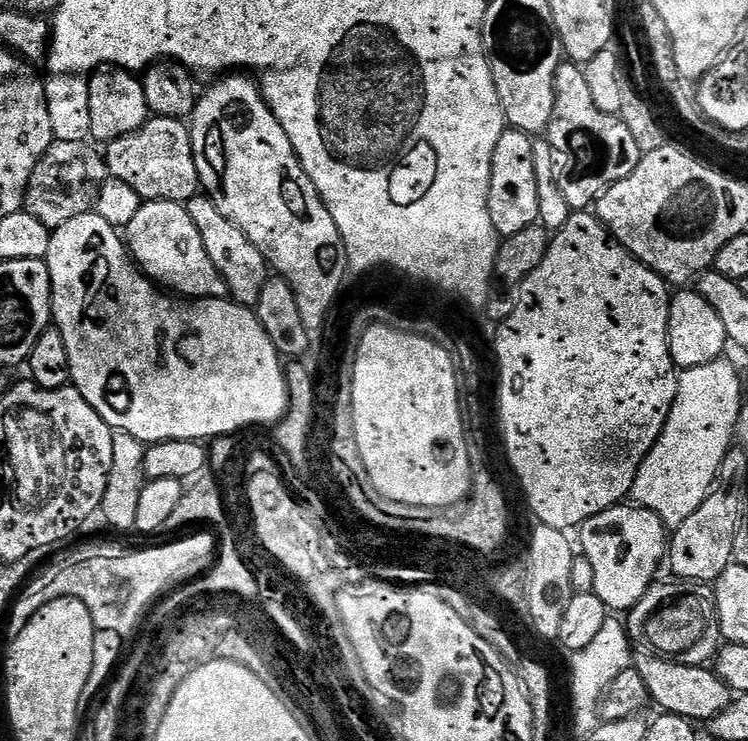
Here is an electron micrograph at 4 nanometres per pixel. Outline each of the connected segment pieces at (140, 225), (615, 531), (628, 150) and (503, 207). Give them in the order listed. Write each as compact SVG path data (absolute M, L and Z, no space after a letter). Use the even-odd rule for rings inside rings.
M165 200L141 203L126 227L126 243L136 267L161 289L194 300L222 300L228 296L228 283L218 274L218 266L210 262L210 254L202 246L202 234L198 234L198 226L194 226L185 205Z
M621 502L581 524L578 535L579 551L594 569L592 591L613 613L627 613L657 579L656 571L666 560L669 529L654 510L646 510L632 502Z
M561 62L554 88L554 114L546 129L546 139L556 157L562 198L574 210L588 210L611 184L622 182L634 171L640 164L641 152L634 134L630 134L620 116L598 110L581 65Z
M505 130L494 146L494 162L490 174L490 222L494 222L496 235L503 238L526 230L540 218L540 195L538 178L534 170L534 140L529 133Z

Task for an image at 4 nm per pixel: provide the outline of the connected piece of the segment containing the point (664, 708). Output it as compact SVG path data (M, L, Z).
M651 654L637 655L634 667L638 674L642 674L642 682L646 682L649 701L657 704L661 713L681 716L693 722L710 722L732 705L732 689L722 682L722 678L711 667L682 666L682 662L666 662Z

